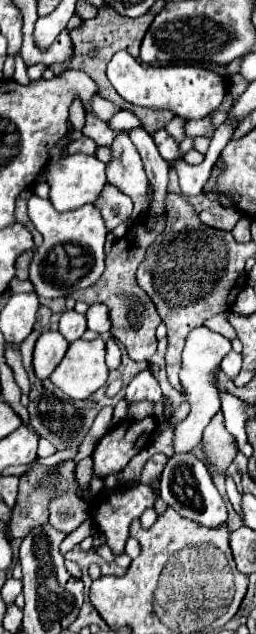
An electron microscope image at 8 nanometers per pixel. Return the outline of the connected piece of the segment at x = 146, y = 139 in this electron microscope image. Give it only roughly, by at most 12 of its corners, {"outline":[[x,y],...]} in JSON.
{"outline":[[132,128],[154,198],[150,218],[166,216],[168,164],[144,128]]}

